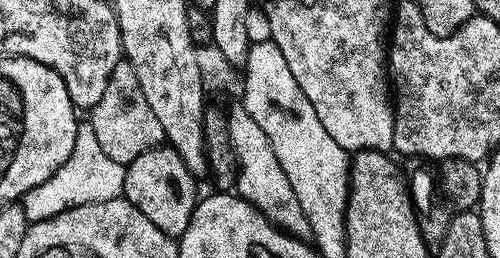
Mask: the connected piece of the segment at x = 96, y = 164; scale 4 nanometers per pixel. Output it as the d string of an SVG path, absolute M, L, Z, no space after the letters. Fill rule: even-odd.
M79 122L76 143L73 145L72 155L45 180L25 193L21 200L27 222L33 223L44 219L54 218L66 209L91 205L94 202L110 202L119 200L125 192L126 168L105 154L100 141L96 137L95 129L90 122Z

